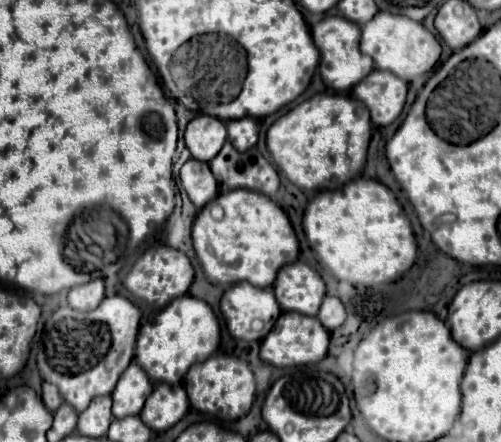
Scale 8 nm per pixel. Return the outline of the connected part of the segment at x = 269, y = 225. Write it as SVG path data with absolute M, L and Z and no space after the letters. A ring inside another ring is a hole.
M230 190L206 204L192 228L194 250L212 284L250 282L258 288L272 286L280 266L298 258L298 238L288 216L264 194L252 190ZM214 204L222 208L222 218L214 220Z

